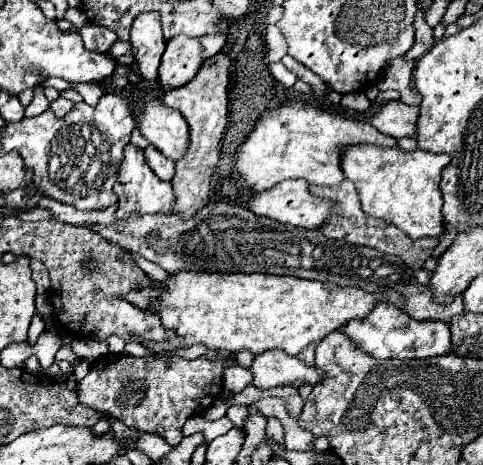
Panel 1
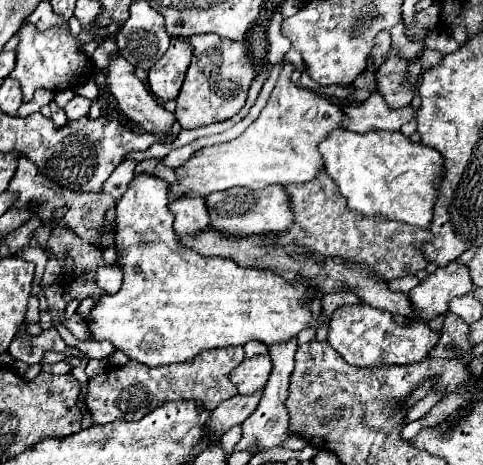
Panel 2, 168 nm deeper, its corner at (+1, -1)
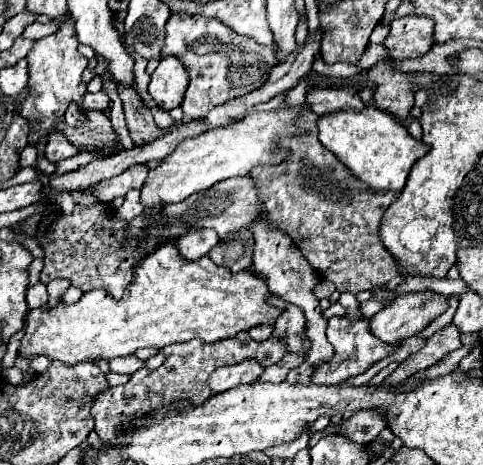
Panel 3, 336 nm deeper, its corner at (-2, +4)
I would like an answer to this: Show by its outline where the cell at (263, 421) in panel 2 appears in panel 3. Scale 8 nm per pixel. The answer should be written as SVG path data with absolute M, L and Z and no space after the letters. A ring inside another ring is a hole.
M272 297L270 303L284 311L280 315L280 319L276 319L278 323L274 325L274 335L286 345L286 351L290 351L290 353L302 351L304 327L306 327L304 313L296 305L284 303L284 299L280 299L280 297Z

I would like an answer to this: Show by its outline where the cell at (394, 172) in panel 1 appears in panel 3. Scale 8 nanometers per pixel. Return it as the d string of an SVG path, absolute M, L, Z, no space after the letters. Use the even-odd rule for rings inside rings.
M372 105L364 107L364 111L338 111L338 115L320 117L318 139L356 179L368 187L368 193L382 193L386 189L402 193L412 165L428 153L424 141L414 139L396 117Z

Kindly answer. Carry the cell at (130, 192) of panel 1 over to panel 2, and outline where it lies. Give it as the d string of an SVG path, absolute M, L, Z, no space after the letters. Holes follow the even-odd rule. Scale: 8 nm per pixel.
M149 174L137 176L117 202L115 248L117 264L123 268L123 286L117 294L101 296L95 302L87 318L91 340L109 340L115 350L123 352L127 358L147 366L161 366L191 360L203 350L243 346L249 340L259 340L267 346L285 342L309 326L311 306L301 306L305 292L313 290L309 284L301 280L289 284L271 270L243 268L233 260L205 258L191 248L183 248L173 230L173 220L175 216L169 212L167 182Z

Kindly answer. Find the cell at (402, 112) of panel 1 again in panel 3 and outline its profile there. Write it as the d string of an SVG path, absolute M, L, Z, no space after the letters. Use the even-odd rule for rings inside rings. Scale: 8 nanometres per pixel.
M316 89L306 95L306 101L310 101L312 111L316 115L330 115L342 109L354 109L362 111L366 103L360 99L356 89Z

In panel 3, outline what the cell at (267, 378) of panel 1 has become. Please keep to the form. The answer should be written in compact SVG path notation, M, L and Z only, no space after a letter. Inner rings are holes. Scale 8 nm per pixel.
M246 359L244 363L218 367L210 375L210 389L214 393L220 393L220 391L228 391L238 385L254 383L262 375L262 371L264 371L264 367L260 363L256 363L256 359Z

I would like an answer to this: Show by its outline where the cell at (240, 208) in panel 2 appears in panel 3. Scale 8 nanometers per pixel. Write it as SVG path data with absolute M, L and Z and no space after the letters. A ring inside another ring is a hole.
M250 175L244 179L226 179L224 183L216 183L216 187L194 193L180 203L164 205L162 215L156 219L148 217L144 211L134 221L130 221L130 225L118 221L110 205L98 205L88 209L76 205L70 217L60 215L52 223L50 237L40 243L46 251L40 281L48 283L56 277L64 277L70 279L70 283L84 293L92 289L104 289L110 295L120 297L126 285L132 281L132 267L148 251L156 249L156 245L178 239L188 227L212 227L218 237L226 241L232 233L248 229L258 217L262 217L262 207L264 203Z

